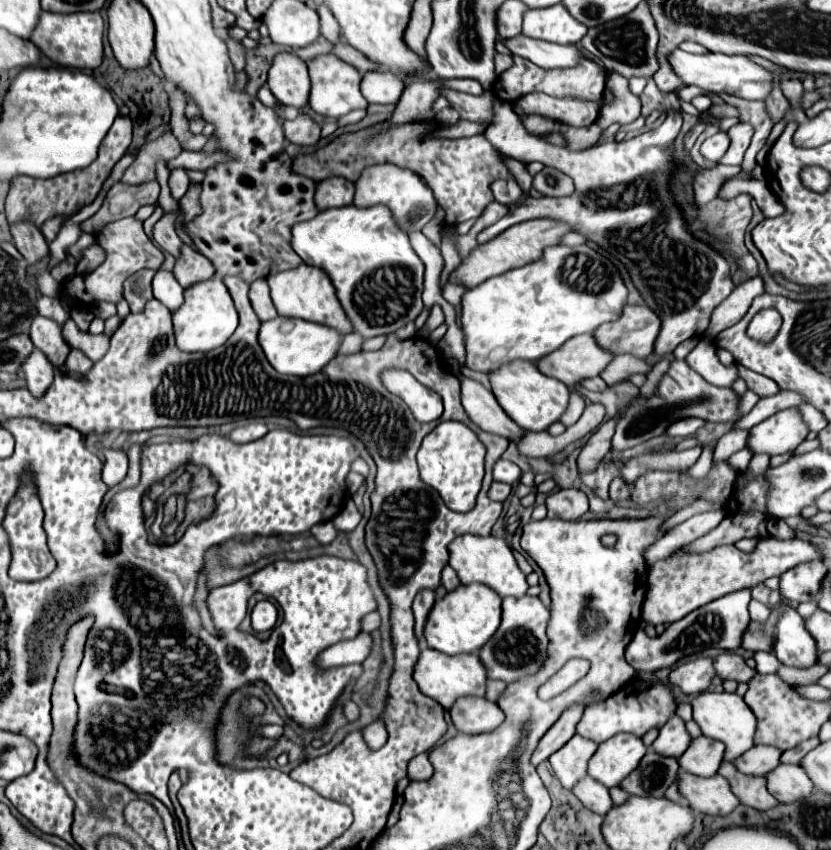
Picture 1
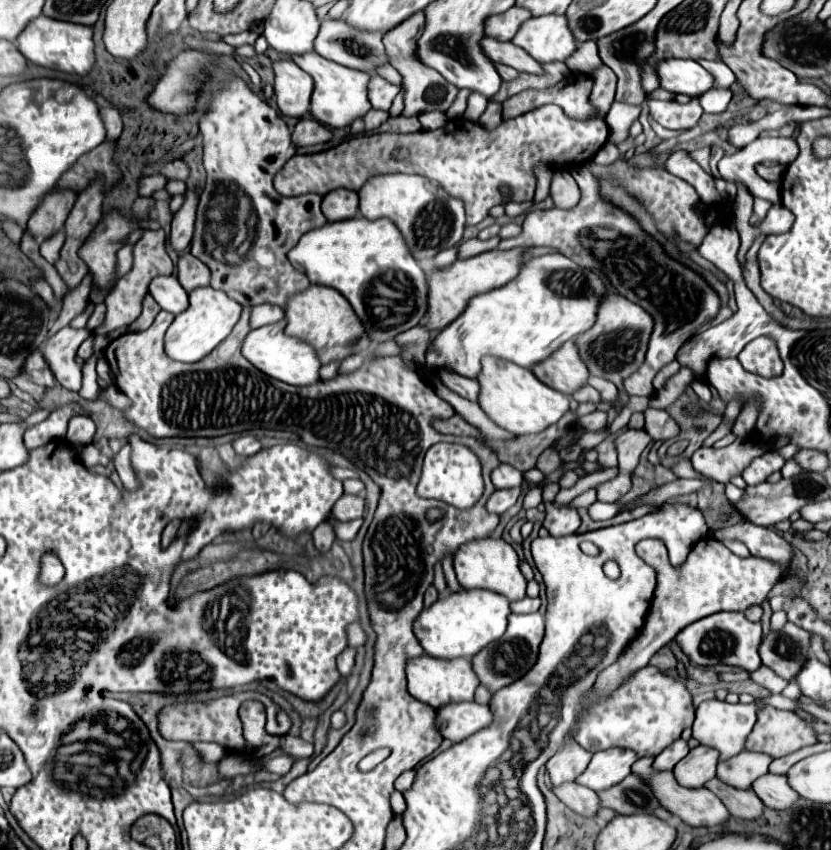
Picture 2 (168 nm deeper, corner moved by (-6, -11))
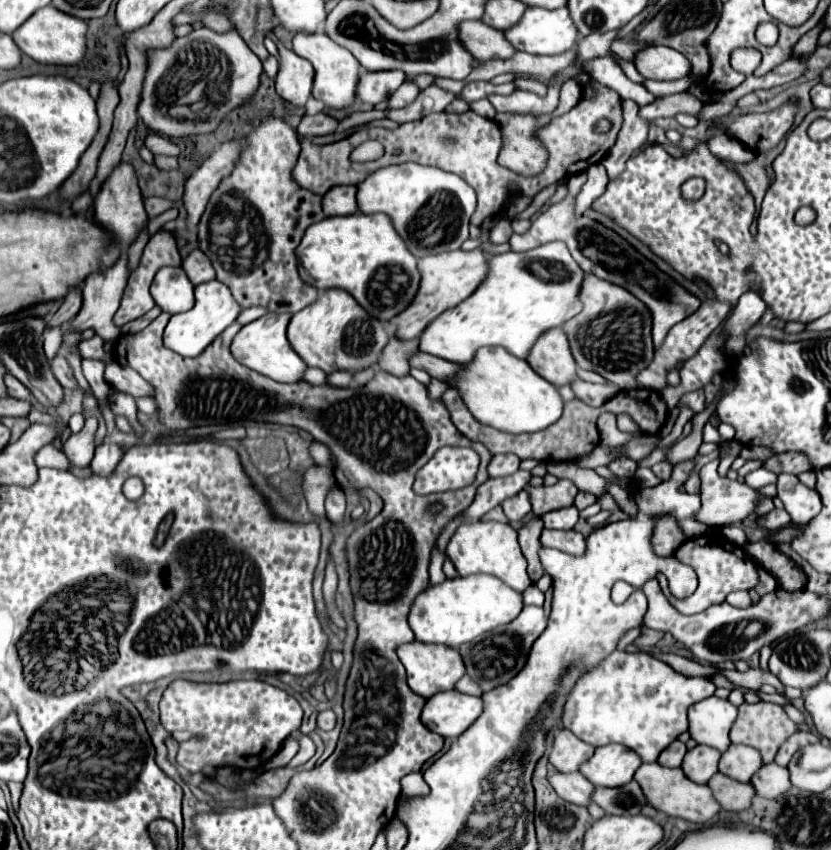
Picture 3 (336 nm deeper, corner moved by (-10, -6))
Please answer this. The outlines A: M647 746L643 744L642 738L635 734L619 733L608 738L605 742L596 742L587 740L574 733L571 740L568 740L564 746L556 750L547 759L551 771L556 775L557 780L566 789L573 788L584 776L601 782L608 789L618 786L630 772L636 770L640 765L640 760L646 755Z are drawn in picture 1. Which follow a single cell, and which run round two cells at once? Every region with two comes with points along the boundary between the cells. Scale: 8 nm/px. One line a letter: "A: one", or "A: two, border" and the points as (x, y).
A: two, border (598, 744), (588, 760), (587, 775)

